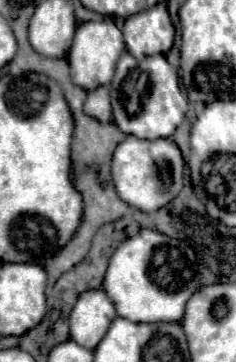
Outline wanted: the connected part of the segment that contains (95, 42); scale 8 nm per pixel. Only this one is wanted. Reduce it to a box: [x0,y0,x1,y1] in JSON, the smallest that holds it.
[68,19,124,91]

